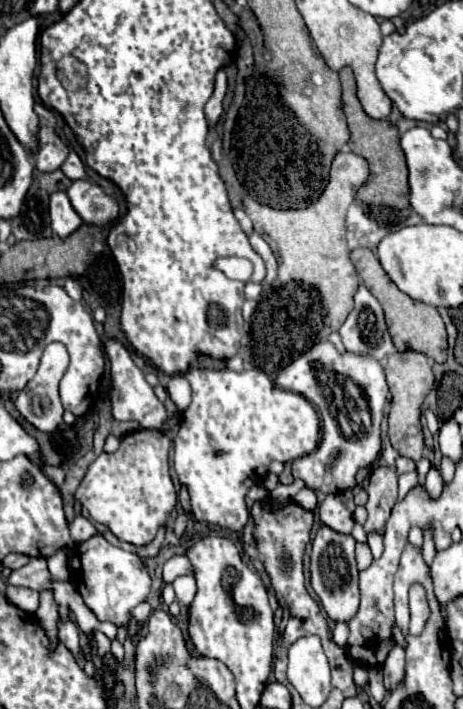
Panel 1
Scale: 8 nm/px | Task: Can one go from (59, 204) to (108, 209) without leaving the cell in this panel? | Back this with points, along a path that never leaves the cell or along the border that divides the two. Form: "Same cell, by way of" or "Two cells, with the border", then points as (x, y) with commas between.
Two cells, with the border (66, 191), (74, 210), (82, 217), (84, 224)

